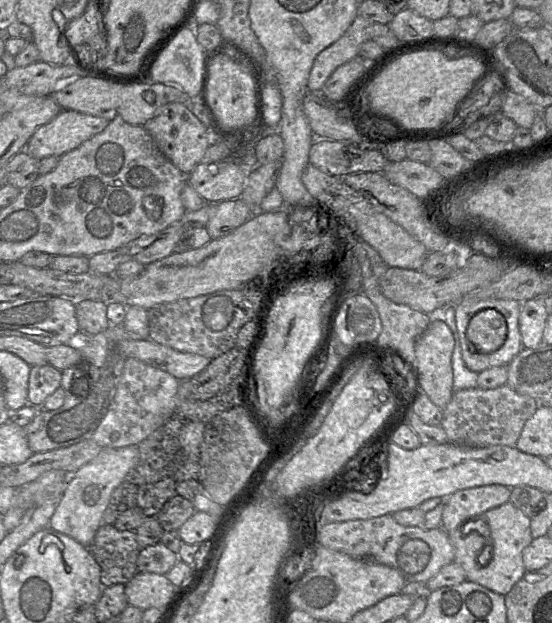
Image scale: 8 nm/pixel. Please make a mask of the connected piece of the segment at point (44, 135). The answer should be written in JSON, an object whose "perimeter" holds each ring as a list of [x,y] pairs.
{"perimeter":[[[63,109],[50,122],[37,128],[22,150],[37,160],[61,157],[102,132],[108,124],[105,118]]]}

